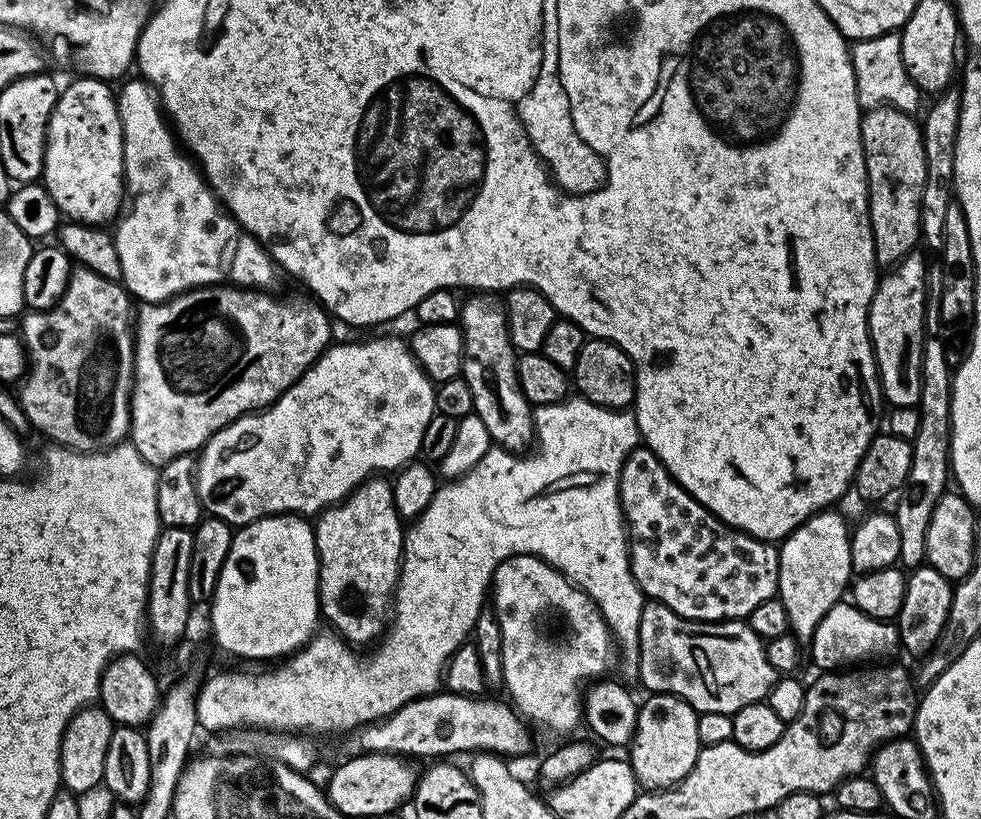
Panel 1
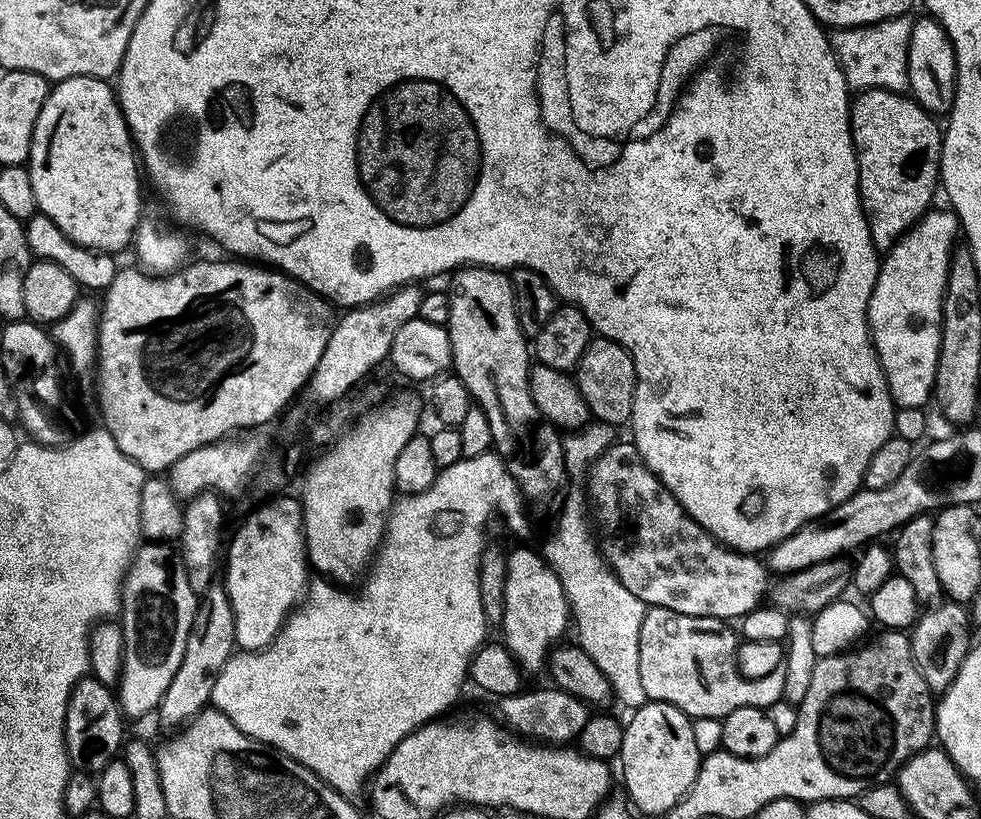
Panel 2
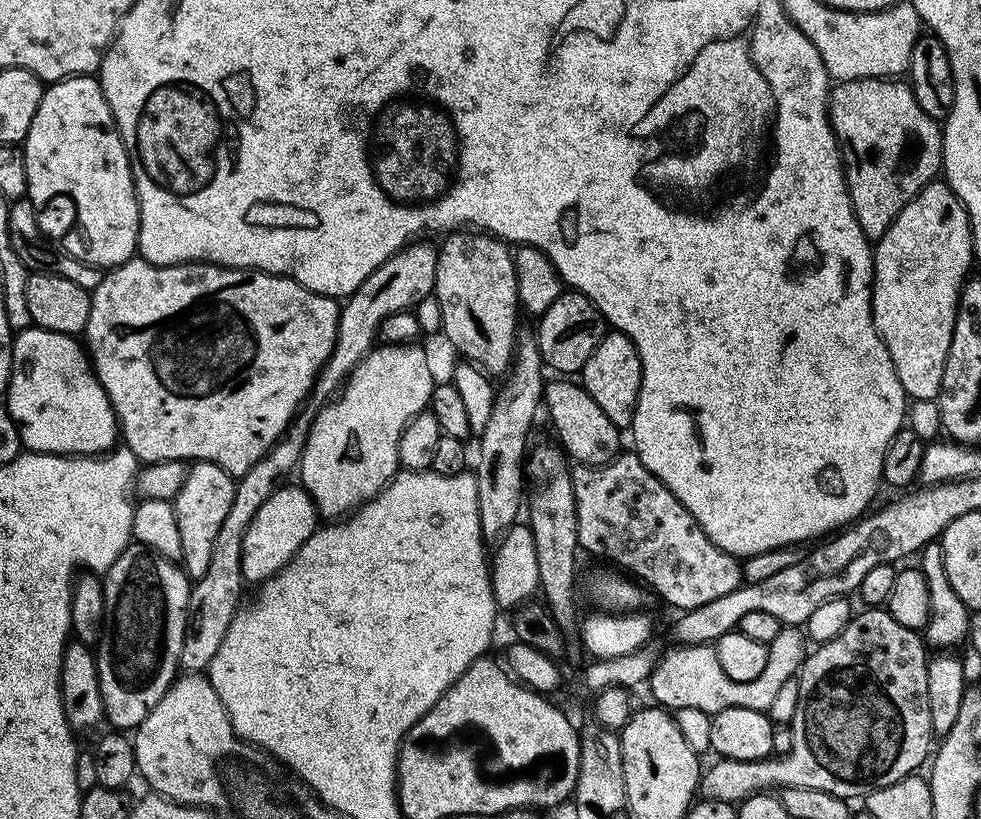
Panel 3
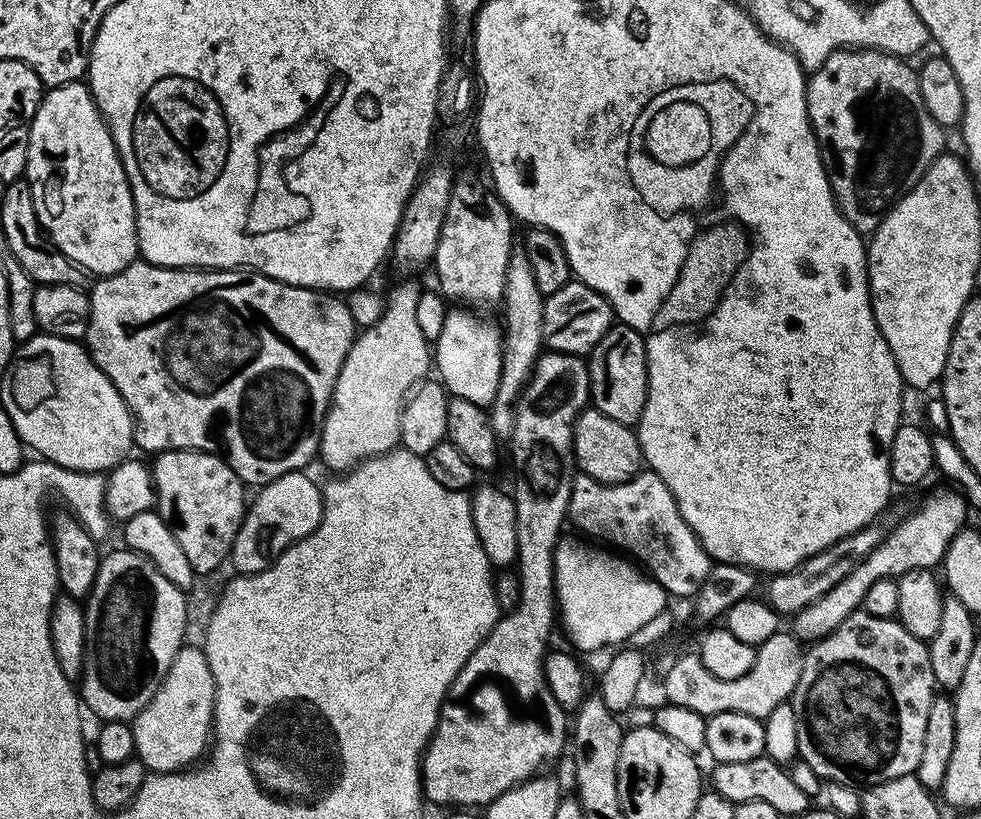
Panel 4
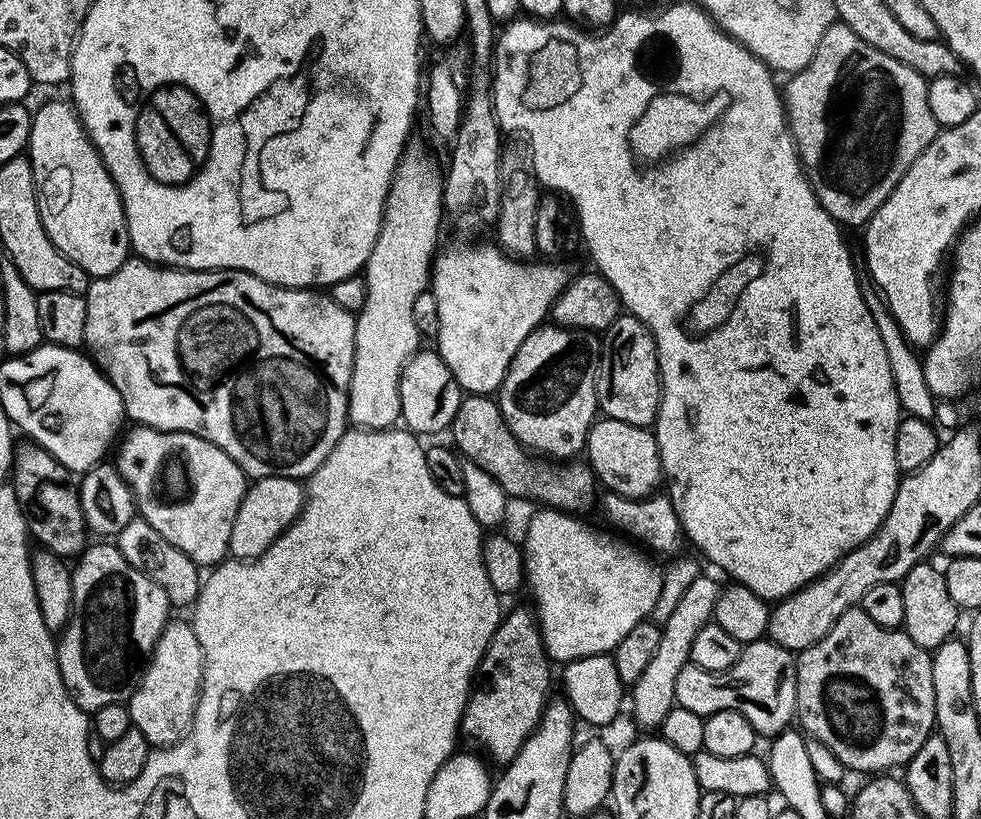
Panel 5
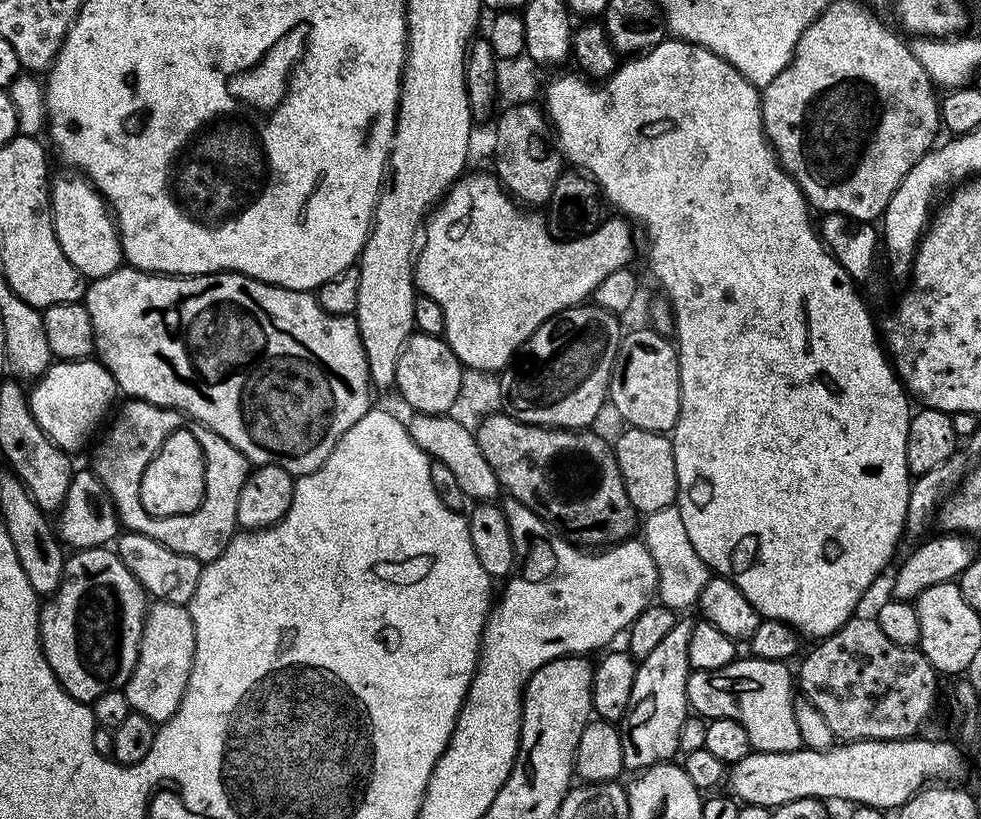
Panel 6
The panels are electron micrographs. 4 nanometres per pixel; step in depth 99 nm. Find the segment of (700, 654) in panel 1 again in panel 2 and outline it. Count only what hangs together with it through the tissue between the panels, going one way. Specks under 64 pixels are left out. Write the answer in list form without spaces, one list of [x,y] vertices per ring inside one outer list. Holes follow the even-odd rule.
[[[649,607],[642,618],[640,631],[640,653],[638,654],[638,670],[642,674],[642,690],[646,690],[649,701],[661,700],[667,704],[678,706],[689,718],[723,718],[730,710],[738,710],[738,706],[754,706],[767,709],[777,704],[784,694],[784,669],[778,667],[766,678],[751,680],[738,670],[736,665],[736,649],[738,636],[725,621],[715,620],[712,616],[691,616],[678,614],[674,610]]]

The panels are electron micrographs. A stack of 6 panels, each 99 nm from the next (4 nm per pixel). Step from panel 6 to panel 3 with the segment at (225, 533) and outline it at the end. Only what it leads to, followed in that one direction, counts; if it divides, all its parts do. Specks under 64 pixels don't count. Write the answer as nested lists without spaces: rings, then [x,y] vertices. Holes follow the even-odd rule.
[[[197,460],[185,471],[184,481],[178,490],[174,507],[178,518],[178,534],[182,534],[182,567],[189,581],[195,582],[210,567],[210,554],[214,554],[214,538],[226,514],[230,514],[230,502],[234,502],[236,480],[217,464]]]

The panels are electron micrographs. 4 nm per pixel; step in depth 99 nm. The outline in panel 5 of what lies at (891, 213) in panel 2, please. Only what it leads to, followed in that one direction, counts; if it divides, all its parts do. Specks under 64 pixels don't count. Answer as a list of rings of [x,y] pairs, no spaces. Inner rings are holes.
[[[841,22],[828,27],[812,61],[789,80],[792,81],[788,89],[785,87],[782,92],[788,128],[818,202],[841,226],[867,225],[878,206],[890,198],[910,166],[914,166],[918,154],[936,137],[938,125],[930,112],[928,80],[910,66],[870,46]]]

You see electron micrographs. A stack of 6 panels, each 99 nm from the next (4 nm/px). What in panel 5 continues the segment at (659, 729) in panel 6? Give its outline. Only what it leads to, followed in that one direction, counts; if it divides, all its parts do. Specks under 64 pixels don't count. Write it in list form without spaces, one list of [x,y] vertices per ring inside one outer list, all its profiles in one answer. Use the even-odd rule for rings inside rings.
[[[700,574],[694,578],[690,586],[686,587],[677,609],[662,625],[661,641],[658,642],[653,658],[630,688],[632,716],[642,727],[659,729],[668,711],[676,704],[676,679],[692,659],[690,646],[694,646],[694,638],[698,635],[698,630],[702,630],[702,626],[706,626],[712,620],[712,611],[718,602],[721,589],[721,582],[719,583],[712,576]]]

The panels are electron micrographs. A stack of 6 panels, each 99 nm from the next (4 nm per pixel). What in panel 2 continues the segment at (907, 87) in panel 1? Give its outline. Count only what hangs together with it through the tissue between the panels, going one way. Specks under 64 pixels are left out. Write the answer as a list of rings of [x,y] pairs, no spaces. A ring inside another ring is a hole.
[[[905,14],[861,28],[837,28],[831,33],[832,53],[844,71],[849,89],[885,88],[903,93],[908,86],[908,47],[913,17]]]

